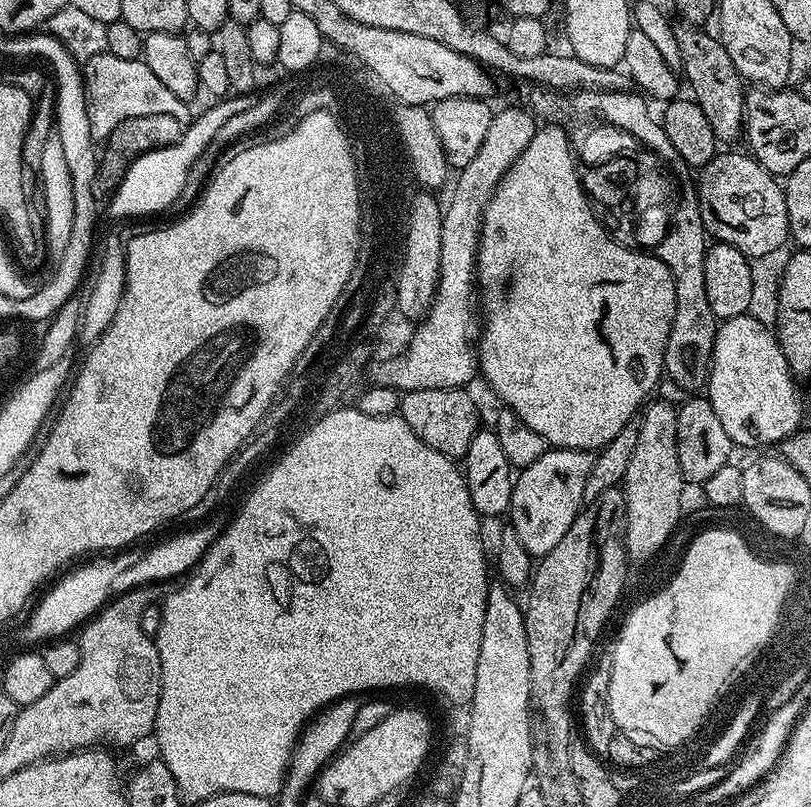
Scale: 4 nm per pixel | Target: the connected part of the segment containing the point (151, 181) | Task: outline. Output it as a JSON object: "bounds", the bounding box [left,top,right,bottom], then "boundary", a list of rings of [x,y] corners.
{"bounds":[106,94,257,218],"boundary":[[[232,94],[212,102],[201,116],[197,115],[192,120],[180,141],[168,148],[155,148],[153,152],[140,156],[130,165],[114,198],[106,206],[106,212],[112,216],[120,216],[116,218],[139,218],[150,210],[171,209],[186,186],[188,171],[195,160],[210,146],[214,134],[218,134],[218,129],[230,118],[242,114],[242,110],[250,110],[250,106],[254,106],[256,101],[257,97],[252,94]]]}

